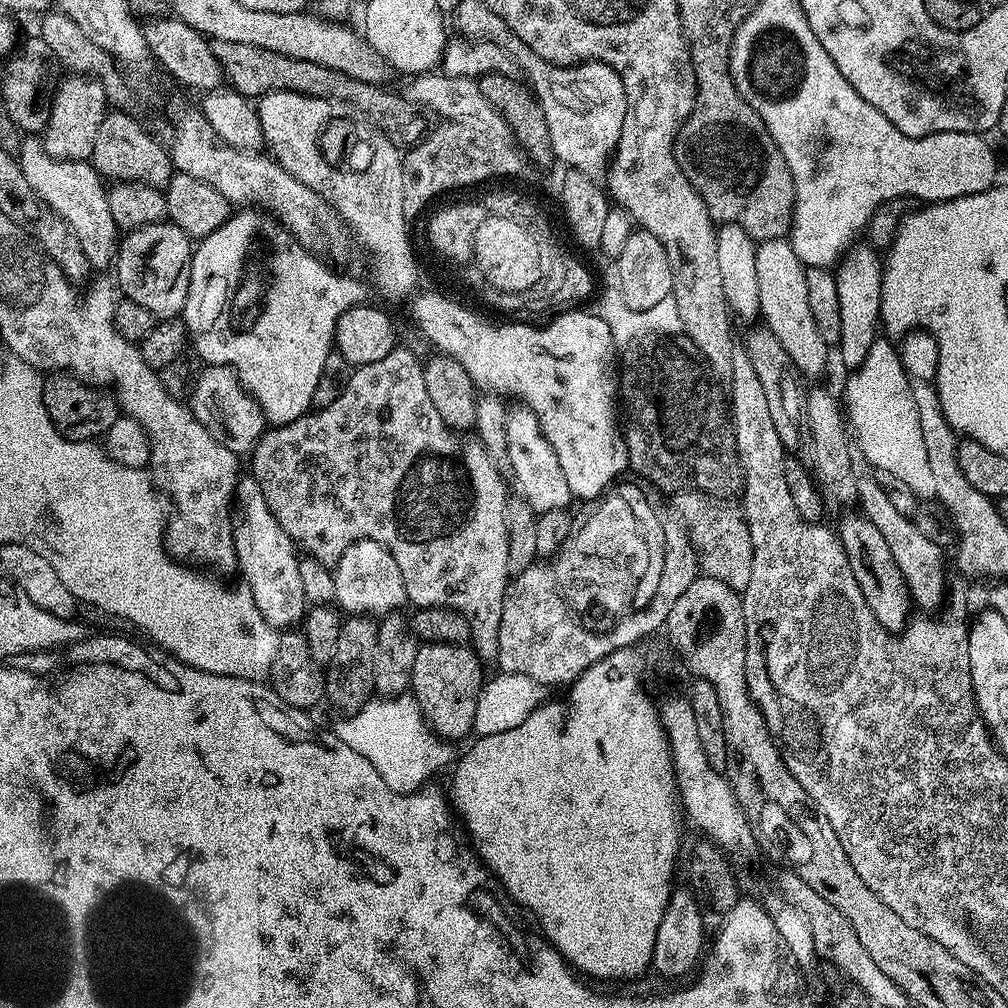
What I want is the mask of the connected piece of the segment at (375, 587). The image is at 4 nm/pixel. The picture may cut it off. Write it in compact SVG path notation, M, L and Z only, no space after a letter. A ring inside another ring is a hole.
M360 540L352 544L340 555L331 574L334 578L335 603L345 613L383 618L399 613L403 609L400 607L405 607L408 595L402 582L402 570L398 570L398 562L394 562L390 550L386 550L378 542Z

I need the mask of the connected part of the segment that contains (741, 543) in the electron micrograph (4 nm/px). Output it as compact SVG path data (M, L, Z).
M674 492L670 500L695 548L699 571L743 593L744 587L750 582L750 570L754 566L754 550L743 507L736 505L735 508L735 503L713 500L704 492Z

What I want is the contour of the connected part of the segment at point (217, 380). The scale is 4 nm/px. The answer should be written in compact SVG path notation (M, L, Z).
M225 364L201 367L200 376L190 393L190 407L194 418L210 430L213 438L241 458L247 457L265 434L266 421L259 402L244 389L235 370Z

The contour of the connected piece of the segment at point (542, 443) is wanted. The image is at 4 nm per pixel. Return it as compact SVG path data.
M516 406L516 409L512 408L511 411L507 413L506 418L506 442L508 443L508 463L507 465L512 468L512 474L516 478L517 484L520 486L518 488L519 495L523 496L524 499L530 502L530 506L532 509L536 511L537 514L541 514L543 512L548 511L558 511L560 509L567 509L569 507L568 503L574 500L572 495L572 491L570 490L570 486L566 482L566 474L562 474L562 465L558 463L558 454L554 454L554 446L550 446L550 442L546 437L542 434L542 430L540 429L540 423L538 422L538 418L532 413L529 408L523 406Z

